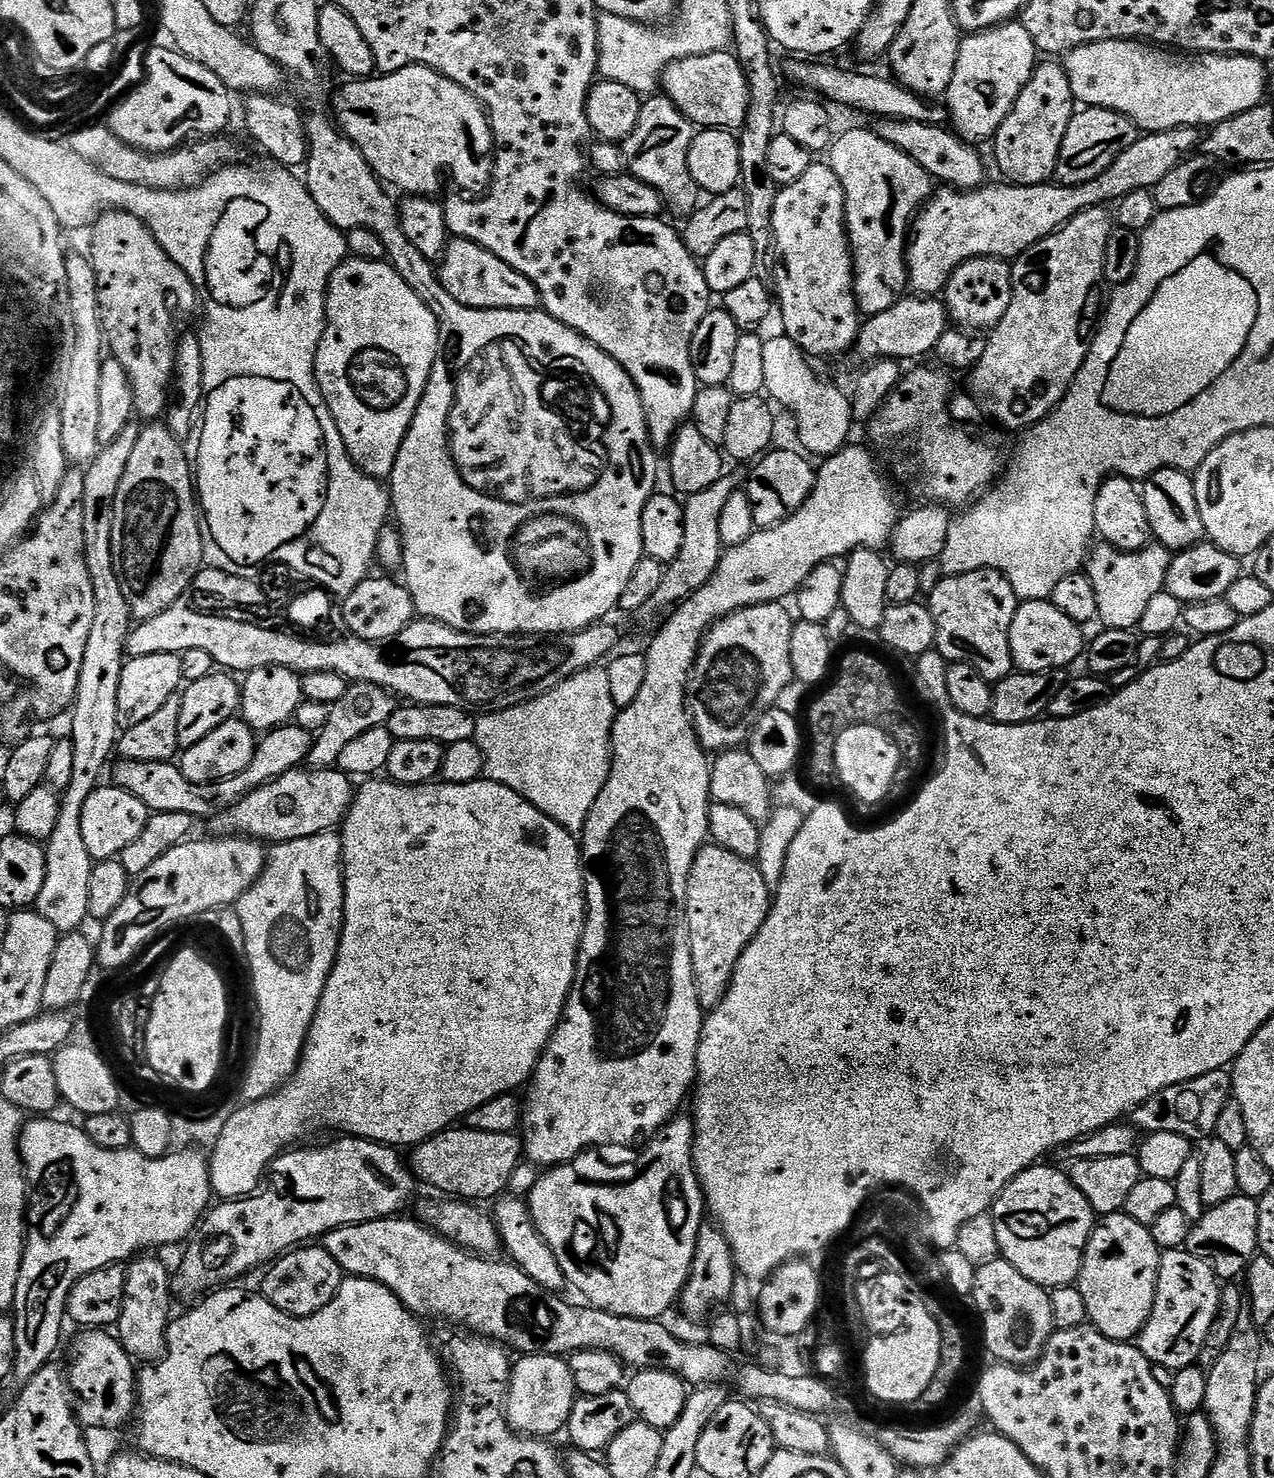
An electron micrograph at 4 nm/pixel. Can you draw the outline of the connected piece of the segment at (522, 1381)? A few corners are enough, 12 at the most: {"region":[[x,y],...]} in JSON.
{"region":[[521,1355],[508,1423],[563,1433],[578,1395],[567,1359]]}

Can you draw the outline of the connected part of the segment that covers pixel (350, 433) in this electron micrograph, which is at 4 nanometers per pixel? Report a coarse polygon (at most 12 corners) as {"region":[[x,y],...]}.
{"region":[[384,260],[328,283],[316,385],[391,477],[440,323]]}

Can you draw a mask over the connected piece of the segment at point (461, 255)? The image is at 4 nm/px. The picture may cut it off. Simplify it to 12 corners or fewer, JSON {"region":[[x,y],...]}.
{"region":[[449,239],[438,279],[467,308],[531,312],[540,295],[502,258]]}

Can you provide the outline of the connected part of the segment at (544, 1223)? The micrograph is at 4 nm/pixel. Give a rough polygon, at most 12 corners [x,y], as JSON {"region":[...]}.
{"region":[[696,1130],[595,1151],[526,1197],[567,1283],[660,1320],[706,1220]]}

